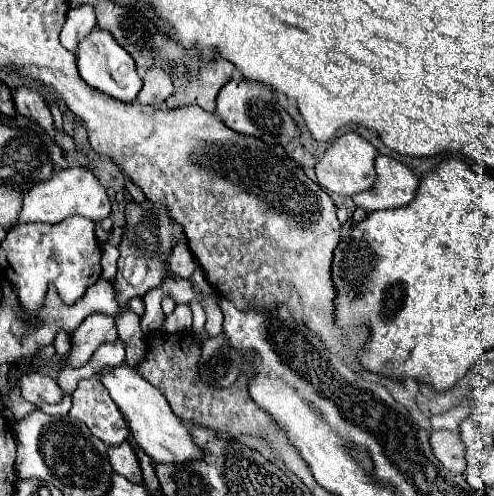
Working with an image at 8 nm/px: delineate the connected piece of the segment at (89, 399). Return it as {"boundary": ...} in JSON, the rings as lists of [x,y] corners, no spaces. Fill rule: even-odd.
{"boundary":[[[97,375],[79,381],[69,415],[85,423],[105,445],[119,445],[131,435],[119,407],[99,383]]]}

